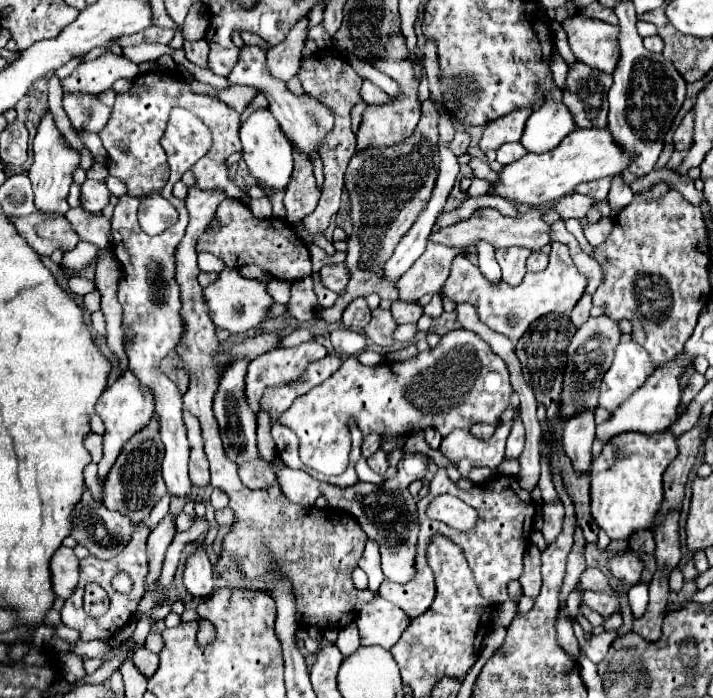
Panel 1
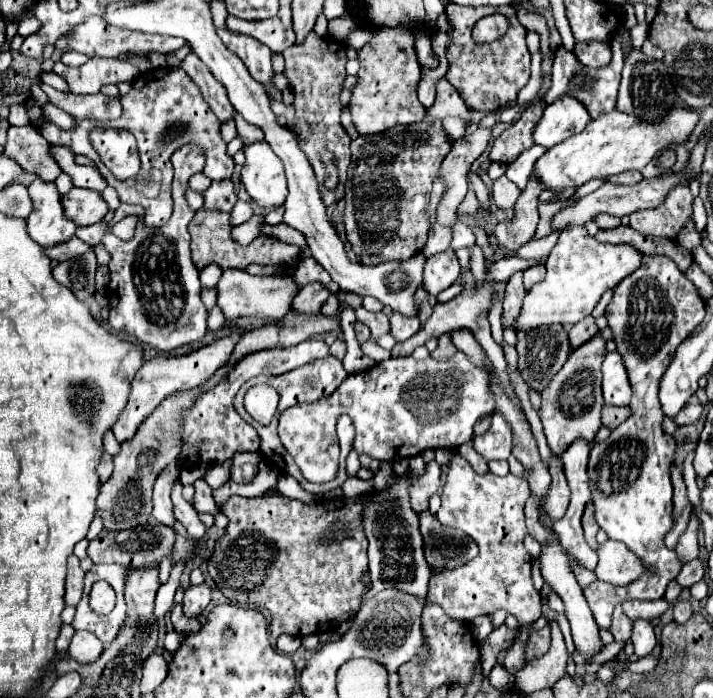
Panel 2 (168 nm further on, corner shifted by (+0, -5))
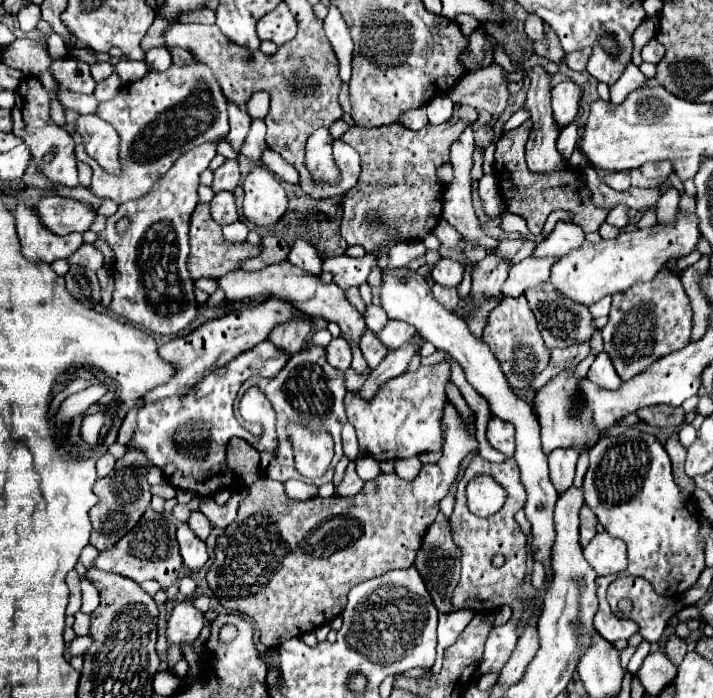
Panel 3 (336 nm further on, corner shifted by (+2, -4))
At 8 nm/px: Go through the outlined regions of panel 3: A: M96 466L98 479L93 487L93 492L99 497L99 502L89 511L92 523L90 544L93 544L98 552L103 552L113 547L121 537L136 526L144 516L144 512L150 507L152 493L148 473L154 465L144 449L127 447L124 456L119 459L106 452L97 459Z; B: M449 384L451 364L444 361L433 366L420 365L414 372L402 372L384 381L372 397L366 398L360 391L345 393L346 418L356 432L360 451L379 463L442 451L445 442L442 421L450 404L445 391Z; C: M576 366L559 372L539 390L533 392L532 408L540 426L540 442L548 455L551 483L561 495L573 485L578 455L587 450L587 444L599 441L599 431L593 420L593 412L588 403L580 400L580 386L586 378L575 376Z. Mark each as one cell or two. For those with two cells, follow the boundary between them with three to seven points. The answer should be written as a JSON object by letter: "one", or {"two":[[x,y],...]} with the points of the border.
{"A":{"two":[[116,459],[110,471],[104,476],[98,477]]},"B":"one","C":{"two":[[547,454],[556,447],[571,447],[578,454]]}}

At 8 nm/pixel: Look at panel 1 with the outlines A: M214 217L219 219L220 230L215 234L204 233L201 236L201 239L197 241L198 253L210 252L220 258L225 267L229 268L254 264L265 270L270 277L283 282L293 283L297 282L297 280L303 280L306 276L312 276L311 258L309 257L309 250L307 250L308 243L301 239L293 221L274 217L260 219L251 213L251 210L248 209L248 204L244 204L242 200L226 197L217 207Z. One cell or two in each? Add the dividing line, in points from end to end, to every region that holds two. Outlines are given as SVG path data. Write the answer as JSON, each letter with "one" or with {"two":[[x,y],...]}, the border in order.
{"A":"one"}

